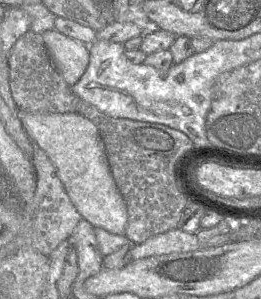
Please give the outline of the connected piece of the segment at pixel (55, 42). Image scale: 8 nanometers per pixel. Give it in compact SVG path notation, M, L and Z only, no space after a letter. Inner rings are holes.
M56 29L46 30L42 37L52 61L69 86L76 84L87 69L89 46Z

